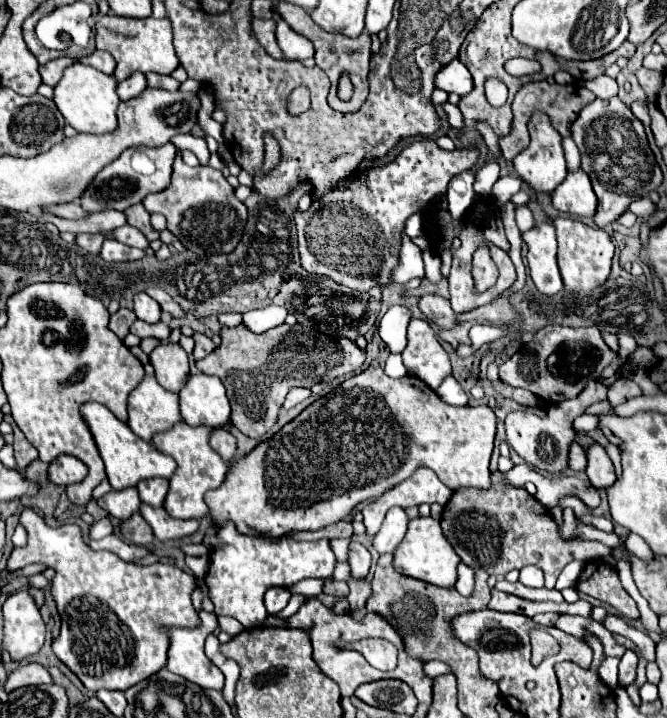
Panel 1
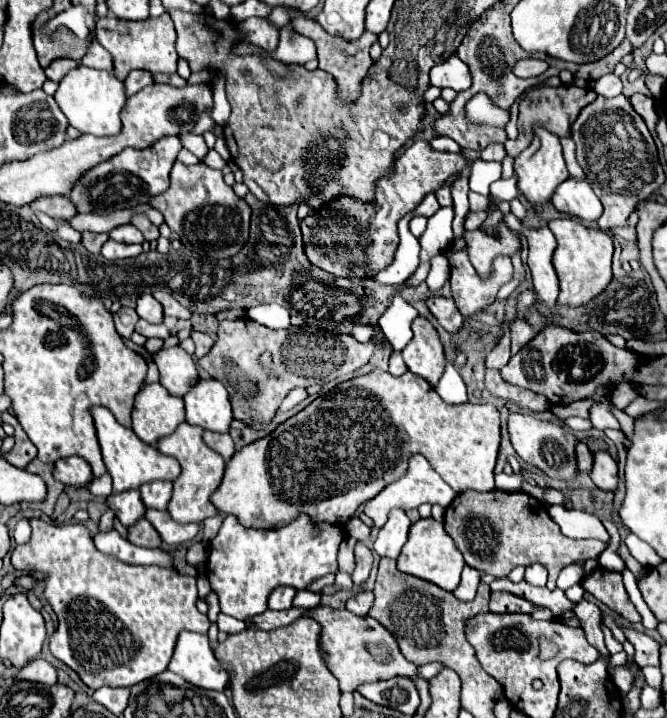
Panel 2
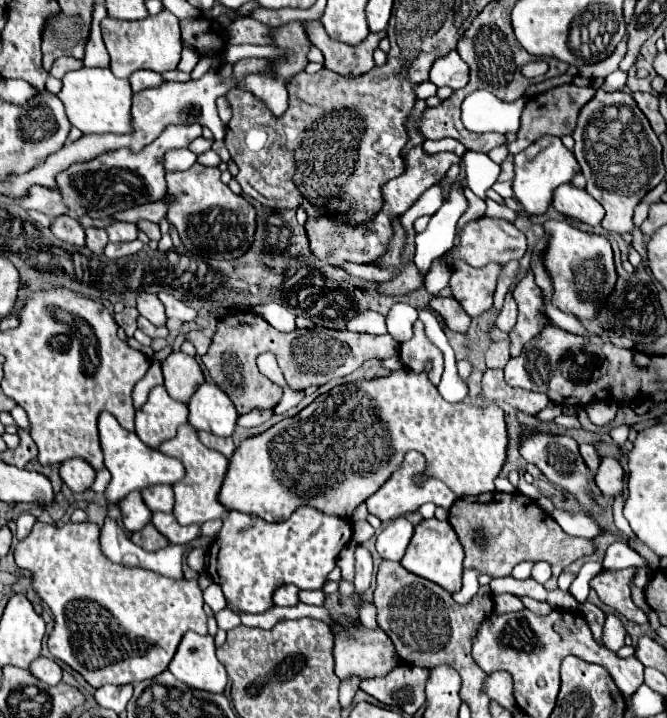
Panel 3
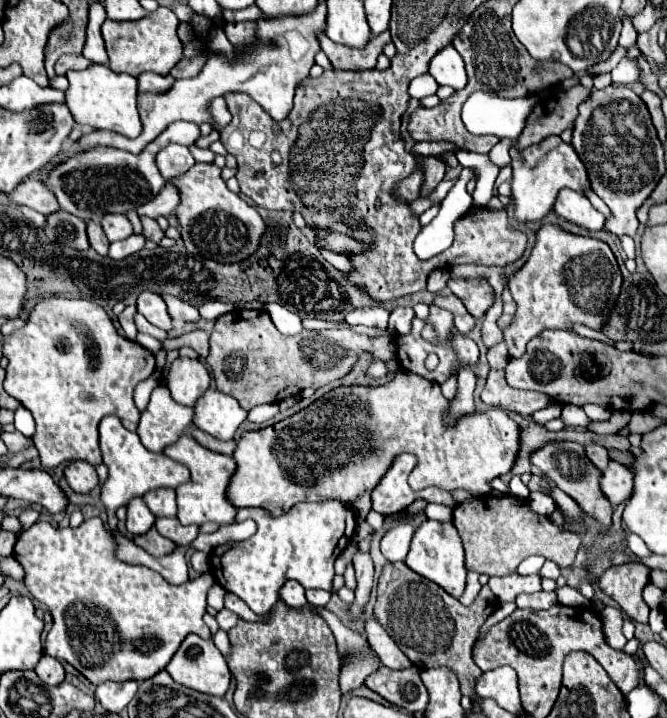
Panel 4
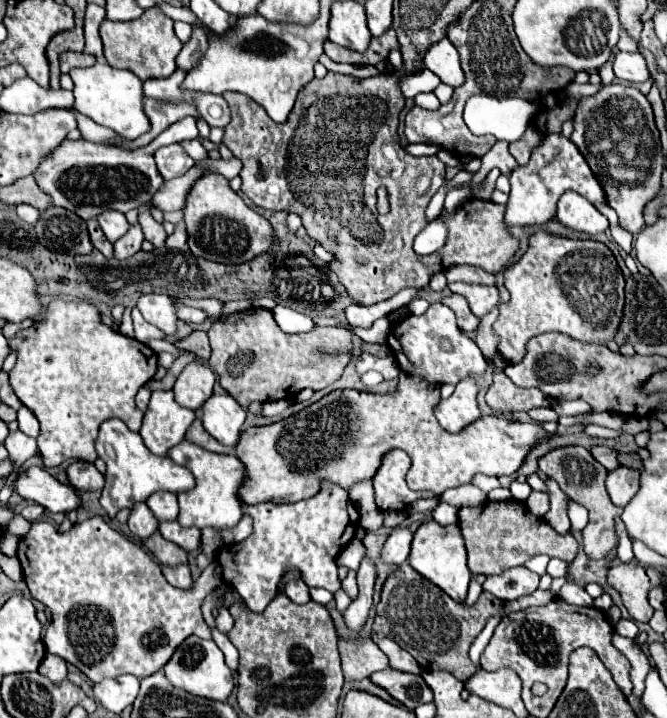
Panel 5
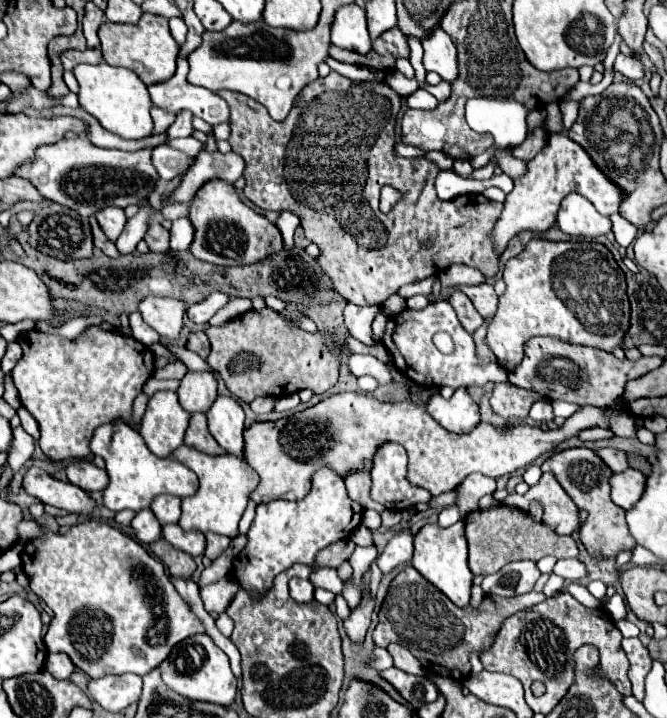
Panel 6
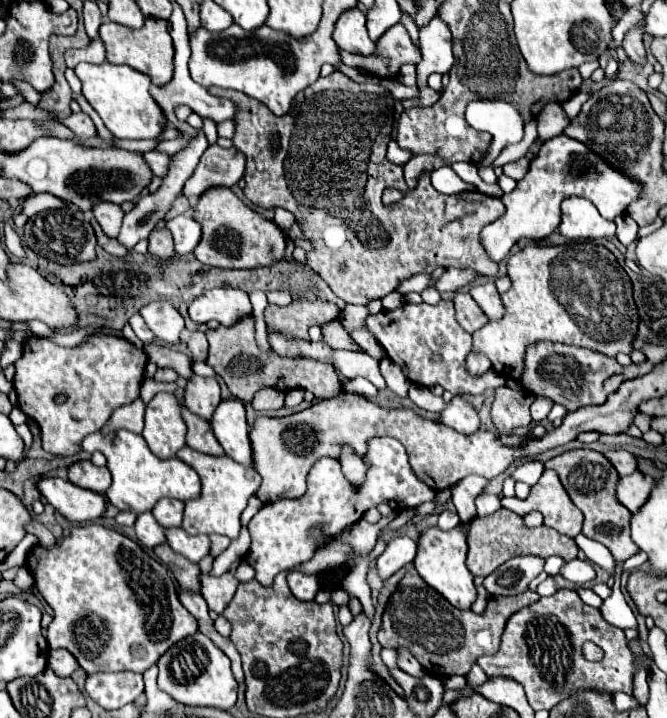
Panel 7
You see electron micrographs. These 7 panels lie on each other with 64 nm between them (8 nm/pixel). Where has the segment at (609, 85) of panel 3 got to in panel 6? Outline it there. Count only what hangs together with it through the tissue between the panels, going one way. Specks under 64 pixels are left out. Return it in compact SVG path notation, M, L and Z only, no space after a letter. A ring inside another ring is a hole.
M618 54L616 62L614 62L614 70L620 72L620 74L624 74L630 80L636 80L636 78L644 76L644 68L642 68L642 62L640 62L638 56Z

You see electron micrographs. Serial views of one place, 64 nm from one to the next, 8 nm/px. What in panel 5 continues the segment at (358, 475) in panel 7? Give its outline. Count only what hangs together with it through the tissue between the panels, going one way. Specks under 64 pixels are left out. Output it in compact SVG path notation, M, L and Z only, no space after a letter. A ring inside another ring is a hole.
M362 480L362 482L354 484L354 486L350 486L348 496L356 504L360 514L366 514L366 512L371 510L378 510L378 506L374 502L374 490L372 490L372 482L370 480Z

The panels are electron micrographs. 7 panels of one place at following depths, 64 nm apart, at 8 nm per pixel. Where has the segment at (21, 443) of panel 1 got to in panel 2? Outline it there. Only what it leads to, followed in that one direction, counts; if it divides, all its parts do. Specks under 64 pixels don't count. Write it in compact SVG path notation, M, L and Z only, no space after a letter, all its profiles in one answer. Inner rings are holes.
M6 411L1 413L1 418L4 423L13 426L15 429L15 445L8 454L4 454L4 460L14 464L16 468L26 468L26 464L30 460L34 460L36 448L34 448L34 444L30 442L30 438L26 436L26 432L22 430L22 426L20 426L18 420L13 415Z

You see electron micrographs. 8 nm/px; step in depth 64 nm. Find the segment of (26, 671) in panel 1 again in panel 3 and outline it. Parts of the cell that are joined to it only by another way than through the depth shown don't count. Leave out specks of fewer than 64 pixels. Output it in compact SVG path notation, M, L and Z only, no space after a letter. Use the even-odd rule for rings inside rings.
M36 658L30 666L30 672L48 686L56 686L62 680L62 668L50 658Z

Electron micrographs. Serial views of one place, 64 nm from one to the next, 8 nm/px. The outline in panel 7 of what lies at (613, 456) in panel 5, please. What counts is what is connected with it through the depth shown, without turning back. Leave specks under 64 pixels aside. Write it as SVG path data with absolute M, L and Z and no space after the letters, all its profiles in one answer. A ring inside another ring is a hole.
M610 450L610 452L606 452L606 458L614 464L614 468L618 470L618 474L622 478L638 470L638 460L628 450Z

